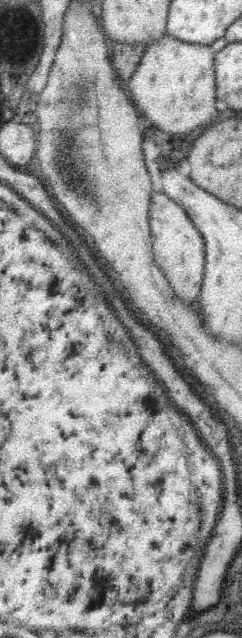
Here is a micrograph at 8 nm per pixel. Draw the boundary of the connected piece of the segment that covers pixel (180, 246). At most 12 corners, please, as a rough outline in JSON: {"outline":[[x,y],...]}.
{"outline":[[156,191],[153,259],[179,300],[198,299],[205,245],[185,209]]}

